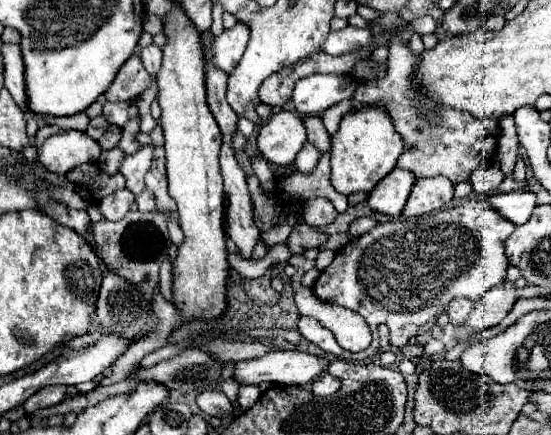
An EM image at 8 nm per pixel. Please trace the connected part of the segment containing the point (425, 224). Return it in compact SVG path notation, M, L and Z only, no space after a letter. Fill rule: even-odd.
M466 200L458 208L442 210L442 212L430 214L430 216L420 216L420 218L402 220L402 222L394 220L394 222L386 222L386 224L376 224L364 236L354 238L348 244L344 244L336 252L334 262L320 274L320 278L314 284L314 292L318 298L332 302L332 304L340 304L344 308L350 308L350 310L358 312L362 318L366 318L368 326L372 330L372 344L368 346L368 350L354 354L354 352L340 348L338 342L334 340L332 332L326 330L318 320L308 318L308 316L300 318L298 330L306 340L314 342L322 350L326 350L338 358L350 360L350 362L362 362L362 360L378 354L378 350L380 350L378 324L386 324L390 328L392 346L402 348L408 344L408 340L412 336L428 332L436 324L438 316L448 310L448 304L452 298L464 296L464 298L478 302L478 298L482 298L482 294L486 294L486 290L504 282L506 270L510 266L508 258L504 254L504 242L514 232L514 228L516 226L510 220L502 218L490 206L488 200Z

